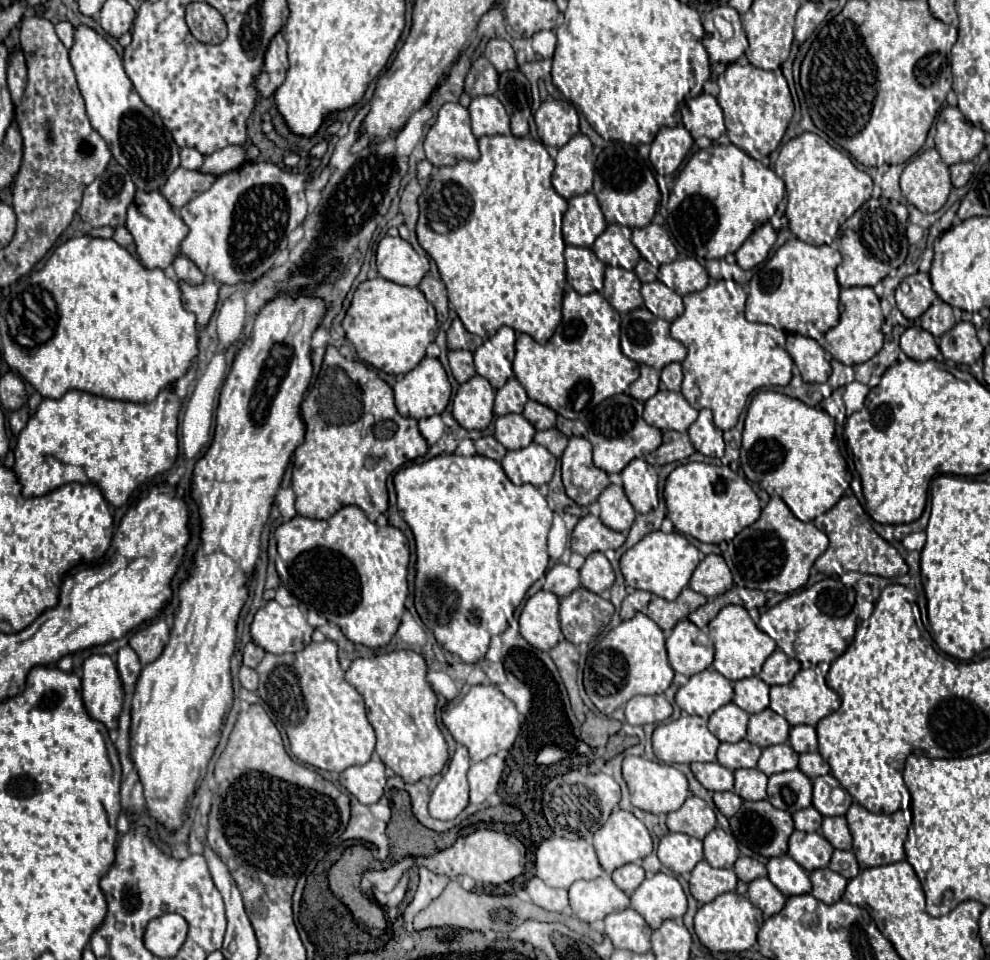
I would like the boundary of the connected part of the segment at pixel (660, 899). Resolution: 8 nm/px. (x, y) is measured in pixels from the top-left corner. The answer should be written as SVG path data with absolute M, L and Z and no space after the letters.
M657 872L645 878L631 894L631 908L637 910L651 928L659 928L667 918L683 918L687 898L675 876Z

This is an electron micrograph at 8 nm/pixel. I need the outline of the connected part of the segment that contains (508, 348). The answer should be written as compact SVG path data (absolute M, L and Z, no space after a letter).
M503 326L495 336L487 338L473 352L477 374L487 378L495 390L501 388L513 376L515 340L517 340L515 330L509 326Z

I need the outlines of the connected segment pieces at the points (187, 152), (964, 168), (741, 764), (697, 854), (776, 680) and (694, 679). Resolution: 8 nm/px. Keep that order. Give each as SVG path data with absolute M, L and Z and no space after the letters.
M183 148L181 150L181 166L187 170L199 170L203 164L203 154L195 148Z
M957 162L957 164L951 164L949 166L949 172L951 172L951 182L955 188L961 188L969 182L971 174L973 174L973 162Z
M739 740L735 744L723 742L717 750L717 762L729 770L755 768L759 756L761 756L761 748L751 744L749 740Z
M665 834L659 842L657 856L663 866L675 874L687 876L703 860L703 842L687 834Z
M775 650L763 664L763 670L761 670L761 680L769 686L773 684L789 684L793 680L793 676L799 672L799 662L785 656L785 652L781 650Z
M703 670L689 678L675 694L675 702L687 714L709 718L715 710L733 700L733 684L715 670Z

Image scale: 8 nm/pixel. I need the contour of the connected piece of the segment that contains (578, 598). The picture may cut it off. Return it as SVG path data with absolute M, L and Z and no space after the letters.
M577 588L569 596L559 600L559 622L563 636L575 646L591 642L599 628L603 628L613 616L611 602L601 596Z

